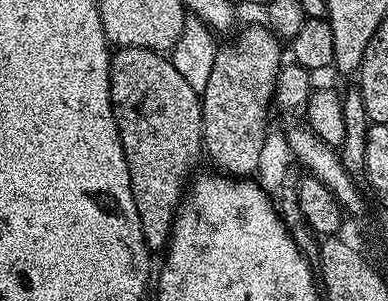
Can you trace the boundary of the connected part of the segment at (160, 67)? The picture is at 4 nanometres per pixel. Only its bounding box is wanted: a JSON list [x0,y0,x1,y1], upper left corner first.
[111,46,204,251]

